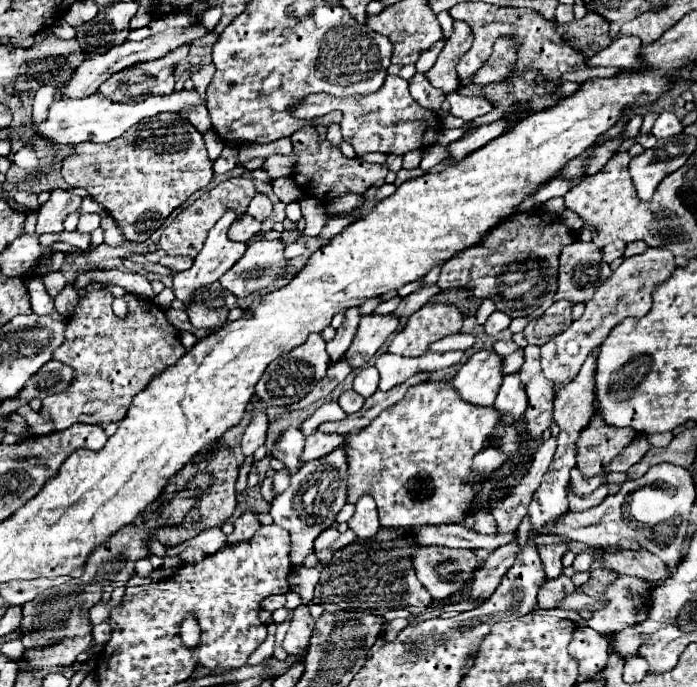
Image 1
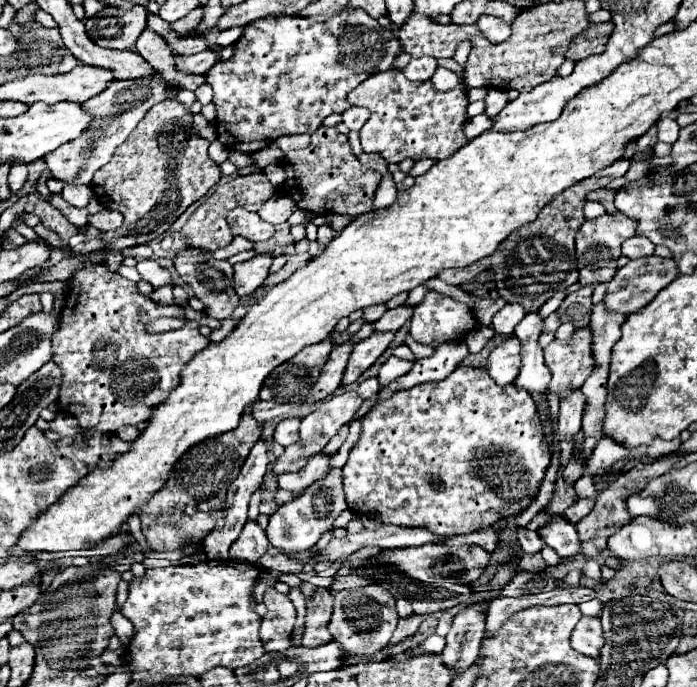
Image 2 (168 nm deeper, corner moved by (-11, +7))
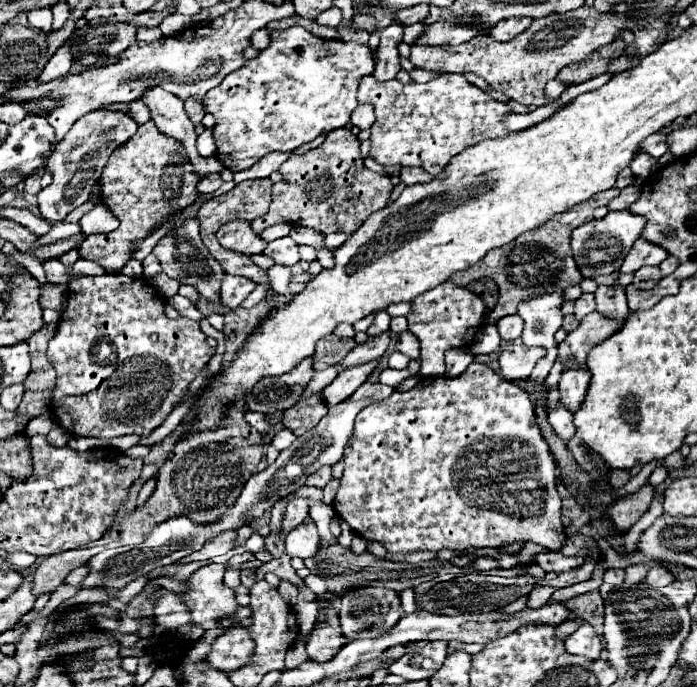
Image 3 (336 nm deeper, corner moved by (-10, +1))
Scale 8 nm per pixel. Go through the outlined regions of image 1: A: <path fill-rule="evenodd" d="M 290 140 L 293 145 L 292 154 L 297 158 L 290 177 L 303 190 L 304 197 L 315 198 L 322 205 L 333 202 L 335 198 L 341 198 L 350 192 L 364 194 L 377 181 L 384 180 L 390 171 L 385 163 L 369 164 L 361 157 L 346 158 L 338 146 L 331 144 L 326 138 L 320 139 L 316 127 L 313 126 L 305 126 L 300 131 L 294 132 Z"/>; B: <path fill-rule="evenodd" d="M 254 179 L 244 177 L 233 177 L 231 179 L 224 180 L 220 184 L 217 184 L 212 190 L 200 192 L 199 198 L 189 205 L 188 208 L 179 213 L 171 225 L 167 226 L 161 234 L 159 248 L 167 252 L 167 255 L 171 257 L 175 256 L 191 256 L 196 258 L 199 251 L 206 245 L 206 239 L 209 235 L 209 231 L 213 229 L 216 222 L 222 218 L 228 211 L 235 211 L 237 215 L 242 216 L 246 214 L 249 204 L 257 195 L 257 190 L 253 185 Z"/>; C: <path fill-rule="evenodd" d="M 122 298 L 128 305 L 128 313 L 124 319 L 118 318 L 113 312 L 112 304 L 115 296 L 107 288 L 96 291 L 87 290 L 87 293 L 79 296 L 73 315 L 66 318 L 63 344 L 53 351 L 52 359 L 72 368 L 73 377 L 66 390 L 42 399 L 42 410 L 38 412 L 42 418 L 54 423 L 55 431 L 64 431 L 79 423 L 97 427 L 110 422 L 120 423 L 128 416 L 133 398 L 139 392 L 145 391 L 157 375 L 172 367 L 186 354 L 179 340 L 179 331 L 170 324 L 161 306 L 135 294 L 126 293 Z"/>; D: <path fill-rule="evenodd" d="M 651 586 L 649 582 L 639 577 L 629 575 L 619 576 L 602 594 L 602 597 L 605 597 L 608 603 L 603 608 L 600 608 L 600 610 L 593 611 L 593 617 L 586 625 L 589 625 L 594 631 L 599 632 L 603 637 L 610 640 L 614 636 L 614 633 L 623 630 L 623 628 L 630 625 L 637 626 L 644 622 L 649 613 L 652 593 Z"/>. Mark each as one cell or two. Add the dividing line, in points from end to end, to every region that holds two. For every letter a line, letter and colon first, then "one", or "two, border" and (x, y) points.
A: one
B: one
C: one
D: one

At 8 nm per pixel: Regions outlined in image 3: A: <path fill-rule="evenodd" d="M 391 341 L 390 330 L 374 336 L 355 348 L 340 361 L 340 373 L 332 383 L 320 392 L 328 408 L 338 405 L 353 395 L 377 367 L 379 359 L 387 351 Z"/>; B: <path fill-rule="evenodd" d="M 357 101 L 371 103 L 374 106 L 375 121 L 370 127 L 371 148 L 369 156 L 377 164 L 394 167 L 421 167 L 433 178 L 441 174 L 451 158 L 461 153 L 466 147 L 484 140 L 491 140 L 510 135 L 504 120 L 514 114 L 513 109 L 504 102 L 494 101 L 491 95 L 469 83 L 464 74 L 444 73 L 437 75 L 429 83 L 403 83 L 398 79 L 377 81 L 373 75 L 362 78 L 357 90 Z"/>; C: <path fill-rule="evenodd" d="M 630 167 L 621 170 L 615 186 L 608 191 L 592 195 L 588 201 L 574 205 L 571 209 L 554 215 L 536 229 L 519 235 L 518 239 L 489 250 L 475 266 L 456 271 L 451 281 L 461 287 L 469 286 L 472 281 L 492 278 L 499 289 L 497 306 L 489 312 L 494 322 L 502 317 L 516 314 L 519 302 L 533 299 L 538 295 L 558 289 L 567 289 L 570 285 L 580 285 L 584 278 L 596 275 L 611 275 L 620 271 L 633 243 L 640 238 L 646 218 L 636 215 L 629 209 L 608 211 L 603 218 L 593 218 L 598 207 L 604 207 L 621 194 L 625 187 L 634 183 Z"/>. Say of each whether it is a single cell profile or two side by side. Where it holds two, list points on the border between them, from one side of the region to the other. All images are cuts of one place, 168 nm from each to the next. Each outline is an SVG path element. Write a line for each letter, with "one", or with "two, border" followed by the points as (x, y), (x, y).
A: two, border (378, 361), (373, 359), (351, 366), (340, 372)
B: one
C: two, border (593, 219), (577, 226), (570, 233), (569, 238), (572, 258), (583, 278)

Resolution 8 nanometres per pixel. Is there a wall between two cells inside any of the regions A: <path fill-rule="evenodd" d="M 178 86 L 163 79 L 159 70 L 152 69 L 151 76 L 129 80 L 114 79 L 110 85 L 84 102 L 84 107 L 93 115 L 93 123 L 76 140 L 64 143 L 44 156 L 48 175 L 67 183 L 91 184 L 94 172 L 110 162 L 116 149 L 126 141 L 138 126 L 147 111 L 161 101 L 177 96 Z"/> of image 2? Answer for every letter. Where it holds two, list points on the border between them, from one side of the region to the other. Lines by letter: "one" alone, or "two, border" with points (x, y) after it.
A: one

